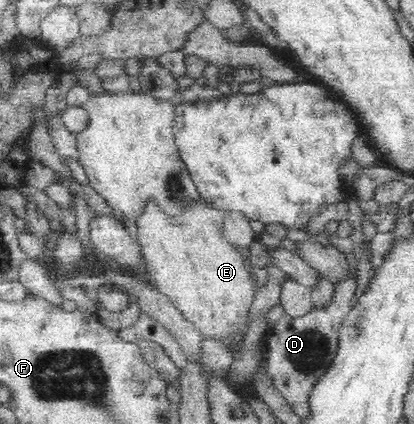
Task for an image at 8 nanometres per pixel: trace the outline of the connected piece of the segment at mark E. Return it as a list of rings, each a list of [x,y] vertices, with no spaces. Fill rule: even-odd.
[[[152,200],[145,205],[145,213],[137,219],[137,232],[142,246],[143,257],[147,262],[145,272],[159,293],[165,294],[171,303],[179,309],[184,318],[194,325],[203,340],[209,339],[224,343],[232,359],[241,359],[239,347],[243,345],[245,333],[249,329],[249,315],[254,302],[255,289],[247,271],[248,260],[231,244],[224,232],[224,217],[220,209],[205,201],[199,201],[185,209],[177,220],[171,219],[161,211]]]

